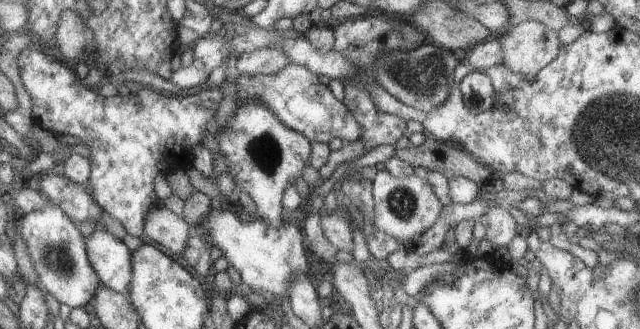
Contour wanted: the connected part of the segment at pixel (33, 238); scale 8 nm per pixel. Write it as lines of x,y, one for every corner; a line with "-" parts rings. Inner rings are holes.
50,200
43,209
33,209
27,215
22,216
21,230
19,236
22,244
27,247
27,253
31,266
34,268
35,275
39,279
38,284
43,287
59,302
65,304
69,308
83,307
93,298
93,293
97,289
100,280
95,271
89,265
87,259
87,251
85,251
85,241
77,227
77,223
73,222
57,205

